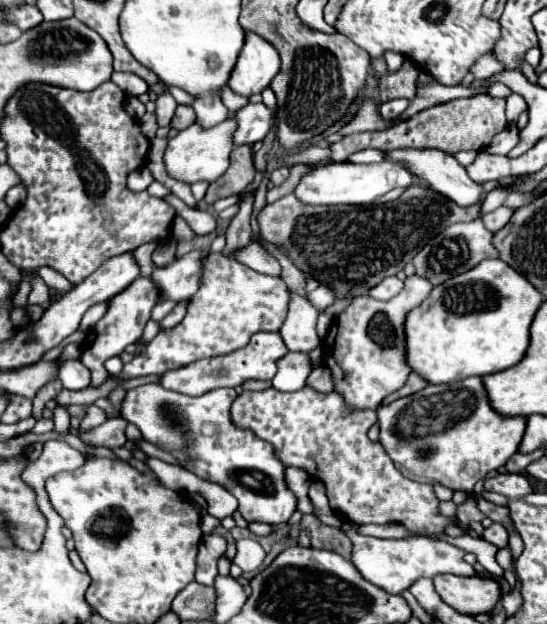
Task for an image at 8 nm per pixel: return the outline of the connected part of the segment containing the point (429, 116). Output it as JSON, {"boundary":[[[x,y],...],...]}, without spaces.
{"boundary":[[[479,94],[465,100],[451,100],[447,104],[439,104],[427,108],[409,120],[395,124],[393,128],[381,132],[359,132],[345,136],[343,140],[329,146],[331,162],[341,162],[349,154],[365,148],[375,150],[393,150],[393,148],[437,148],[447,154],[455,154],[461,150],[483,150],[491,144],[491,138],[509,126],[505,118],[505,98],[493,98],[489,94]]]}

